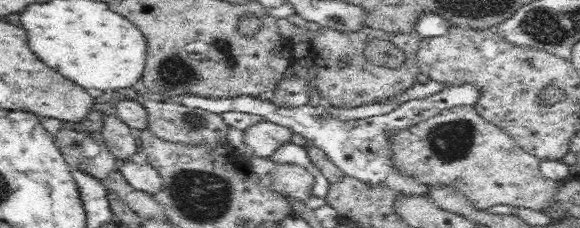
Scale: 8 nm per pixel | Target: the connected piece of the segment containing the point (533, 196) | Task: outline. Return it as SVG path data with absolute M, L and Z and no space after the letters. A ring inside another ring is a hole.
M462 104L452 107L441 109L436 115L430 116L428 119L418 121L416 124L406 126L405 128L384 128L383 139L385 140L385 149L388 153L387 162L391 165L400 177L405 177L414 183L420 185L452 185L459 191L462 191L466 197L471 201L471 204L476 210L484 210L494 205L511 205L514 207L523 206L526 208L539 211L542 204L549 200L555 194L555 181L544 177L540 170L539 159L531 153L528 153L514 138L510 135L508 129L502 125L496 125L490 123L485 119L482 119L473 109L470 104Z

